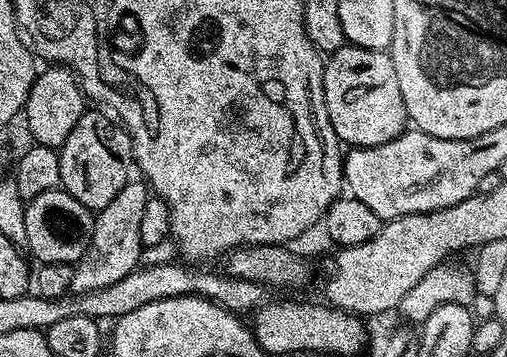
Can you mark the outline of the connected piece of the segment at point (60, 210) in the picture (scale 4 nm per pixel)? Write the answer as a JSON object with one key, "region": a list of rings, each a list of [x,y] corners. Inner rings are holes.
{"region":[[[62,189],[41,193],[25,203],[26,250],[32,260],[39,263],[76,264],[87,252],[91,243],[91,234],[95,224],[95,215],[81,201],[77,201]]]}

